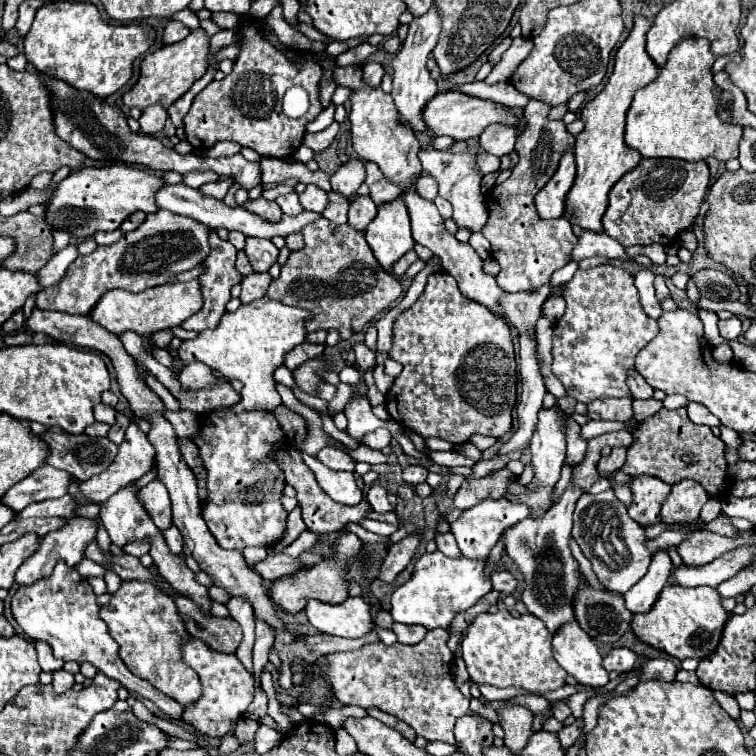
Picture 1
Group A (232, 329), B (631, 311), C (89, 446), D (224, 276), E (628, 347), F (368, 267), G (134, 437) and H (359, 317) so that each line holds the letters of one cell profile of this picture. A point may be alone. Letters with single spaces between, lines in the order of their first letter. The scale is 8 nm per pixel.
A
B E
C
D
F H
G

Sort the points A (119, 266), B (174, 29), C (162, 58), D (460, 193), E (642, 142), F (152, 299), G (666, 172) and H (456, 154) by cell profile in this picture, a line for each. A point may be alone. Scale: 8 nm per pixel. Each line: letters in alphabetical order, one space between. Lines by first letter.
A
B
C
D H
E
F
G

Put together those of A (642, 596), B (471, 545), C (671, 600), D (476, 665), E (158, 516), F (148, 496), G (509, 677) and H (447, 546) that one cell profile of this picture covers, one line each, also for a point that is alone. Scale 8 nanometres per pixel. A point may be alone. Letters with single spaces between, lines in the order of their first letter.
A
B
C
D G
E F
H

